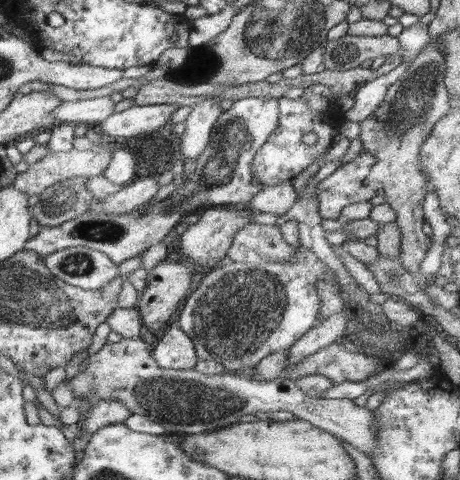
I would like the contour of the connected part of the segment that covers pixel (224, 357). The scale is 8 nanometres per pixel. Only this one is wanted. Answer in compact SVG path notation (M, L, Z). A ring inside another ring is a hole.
M303 246L296 248L286 262L234 262L225 256L188 296L176 323L192 339L199 359L215 360L232 373L257 364L269 354L289 349L318 324L321 303L317 284L324 279L335 283L335 274Z

